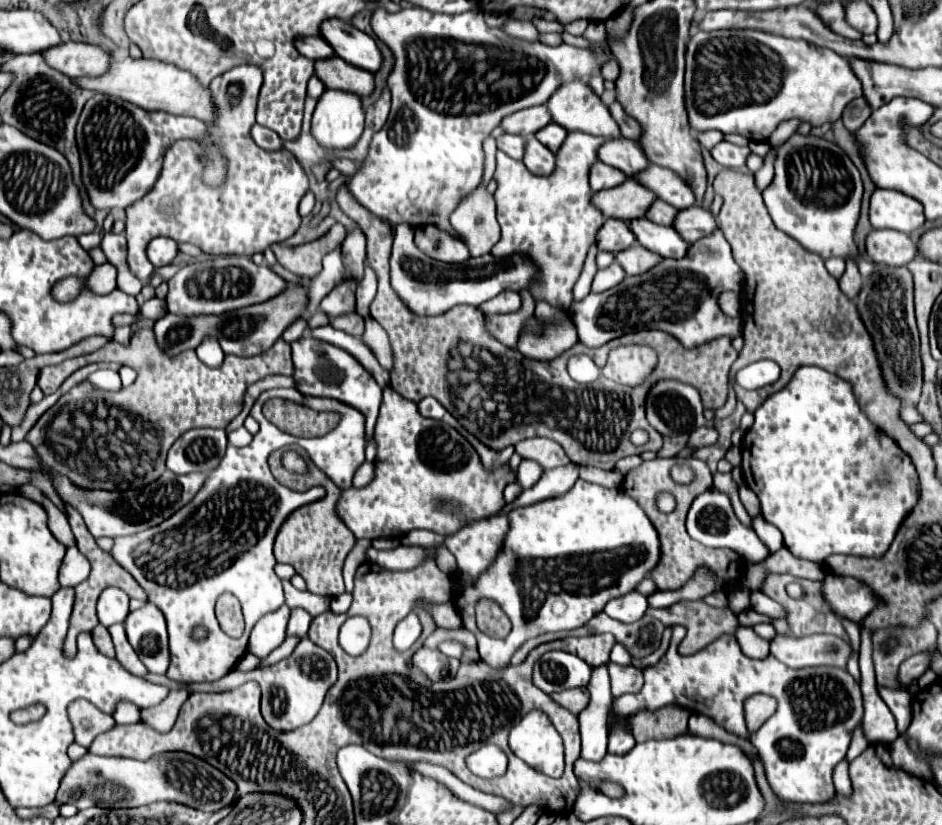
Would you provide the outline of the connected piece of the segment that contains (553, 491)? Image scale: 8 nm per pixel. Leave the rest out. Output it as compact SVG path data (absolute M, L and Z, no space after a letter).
M573 463L569 467L557 467L553 471L545 471L541 475L541 479L527 491L523 491L513 503L505 505L499 515L507 515L511 513L515 507L521 507L521 505L529 505L529 503L535 503L535 501L543 501L547 497L555 497L555 495L563 495L565 491L569 491L569 487L577 481L579 477L579 467L575 467Z

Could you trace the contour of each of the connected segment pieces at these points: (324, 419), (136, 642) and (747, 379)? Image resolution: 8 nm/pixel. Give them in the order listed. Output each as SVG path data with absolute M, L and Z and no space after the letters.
M273 401L273 413L269 413L269 421L295 437L305 437L307 432L302 431L309 431L311 436L320 436L337 425L337 415L317 413L293 401Z
M147 603L129 613L125 619L125 631L143 665L151 673L165 673L169 667L169 645L163 613L153 603Z
M757 361L757 363L747 365L741 371L737 371L735 379L737 379L739 387L755 391L755 389L771 385L779 379L779 365L775 361Z

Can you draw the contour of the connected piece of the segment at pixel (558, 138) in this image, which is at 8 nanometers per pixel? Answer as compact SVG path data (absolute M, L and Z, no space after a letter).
M549 123L549 125L543 127L541 131L537 131L535 137L537 137L541 143L545 143L545 147L549 147L553 153L557 153L559 147L563 145L565 137L567 137L567 131L565 131L561 125L557 125L557 123Z

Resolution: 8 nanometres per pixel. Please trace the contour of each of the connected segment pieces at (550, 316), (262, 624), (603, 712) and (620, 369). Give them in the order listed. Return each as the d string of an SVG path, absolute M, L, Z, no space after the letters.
M537 301L534 316L543 323L540 335L521 335L519 353L537 361L553 361L578 342L577 331L564 310L552 307L547 301Z
M281 605L279 609L263 615L249 637L249 651L257 657L267 657L273 649L277 649L287 637L287 623L291 617L291 609Z
M601 665L593 669L589 687L591 703L585 711L579 713L581 725L581 757L589 761L601 759L607 753L607 731L609 731L609 713L611 713L611 691L607 667Z
M629 345L617 347L609 353L605 377L621 385L639 385L655 367L657 355L651 347Z

